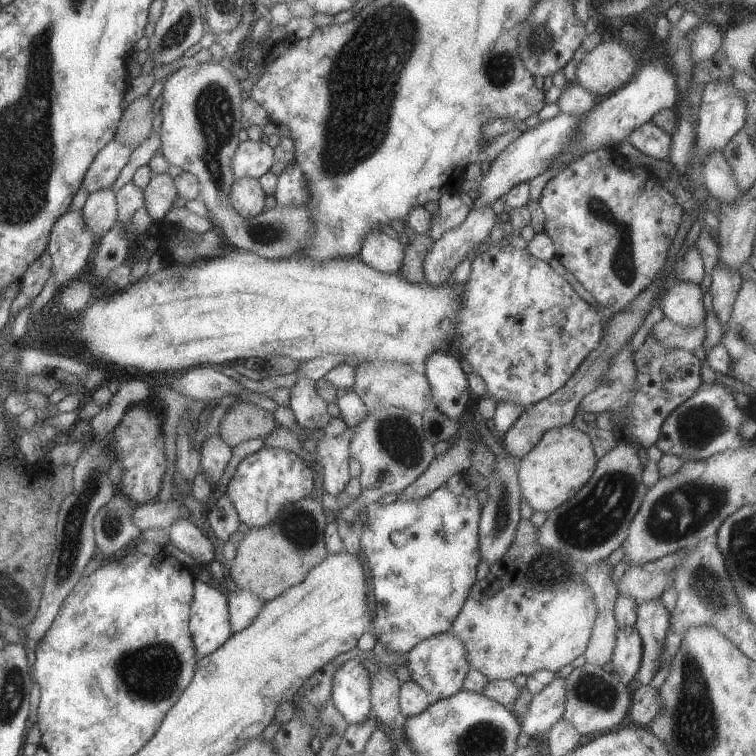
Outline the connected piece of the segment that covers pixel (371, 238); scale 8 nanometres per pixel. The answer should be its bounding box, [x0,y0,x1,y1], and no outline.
[359,229,406,274]

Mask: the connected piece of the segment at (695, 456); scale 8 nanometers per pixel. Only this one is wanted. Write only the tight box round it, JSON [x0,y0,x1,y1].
[657,380,750,461]

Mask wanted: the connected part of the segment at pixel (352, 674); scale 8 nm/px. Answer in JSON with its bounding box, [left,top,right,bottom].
[332,659,372,726]

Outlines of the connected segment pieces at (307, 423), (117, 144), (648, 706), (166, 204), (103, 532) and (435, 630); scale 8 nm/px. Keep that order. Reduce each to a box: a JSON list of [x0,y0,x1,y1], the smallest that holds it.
[[289,376,332,430],[82,139,132,194],[628,685,662,727],[143,172,179,222],[93,489,142,557],[360,472,482,654]]

